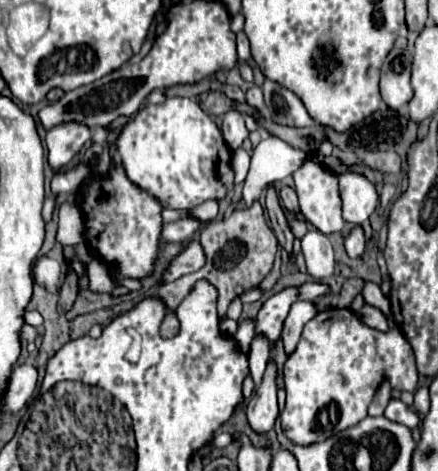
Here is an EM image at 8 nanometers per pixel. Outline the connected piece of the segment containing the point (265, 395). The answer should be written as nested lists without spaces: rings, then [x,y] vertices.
[[[273,360],[267,362],[261,386],[255,390],[247,404],[247,420],[255,432],[267,434],[279,416],[277,406],[277,366]]]

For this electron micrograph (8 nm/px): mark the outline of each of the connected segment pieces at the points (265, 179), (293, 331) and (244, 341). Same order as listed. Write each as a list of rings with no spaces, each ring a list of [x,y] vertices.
[[[277,136],[261,140],[251,152],[251,166],[243,182],[243,200],[247,206],[251,206],[267,186],[299,170],[305,160],[307,154],[303,154],[303,150],[289,146]]]
[[[295,302],[289,310],[289,316],[283,324],[283,346],[285,346],[285,354],[293,354],[293,350],[297,348],[297,342],[301,338],[301,330],[303,326],[317,314],[317,304],[313,302]]]
[[[245,320],[241,322],[237,334],[235,334],[235,340],[237,340],[237,346],[241,346],[241,350],[249,350],[249,344],[253,340],[253,334],[255,334],[255,322],[253,320]]]

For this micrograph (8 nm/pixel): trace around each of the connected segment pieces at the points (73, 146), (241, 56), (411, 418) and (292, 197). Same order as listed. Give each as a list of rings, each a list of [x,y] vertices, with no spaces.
[[[65,122],[65,126],[53,126],[47,130],[47,158],[49,164],[59,170],[65,166],[91,138],[91,128],[81,126],[81,122]]]
[[[243,31],[237,34],[237,55],[238,59],[243,62],[247,62],[251,58],[249,40]]]
[[[391,400],[391,402],[387,404],[383,416],[389,418],[389,420],[393,420],[393,422],[399,422],[399,424],[403,424],[403,426],[407,426],[407,428],[419,426],[419,418],[417,418],[415,410],[409,408],[409,406],[405,406],[401,400]]]
[[[283,186],[283,188],[279,190],[279,200],[281,200],[281,204],[285,206],[285,210],[289,210],[289,212],[293,212],[293,214],[297,214],[297,212],[299,212],[297,194],[295,194],[295,190],[293,190],[293,188]]]

